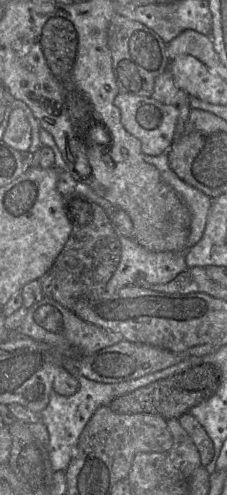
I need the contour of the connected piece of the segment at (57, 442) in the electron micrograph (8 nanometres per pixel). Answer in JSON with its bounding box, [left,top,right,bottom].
[41,355,202,471]

